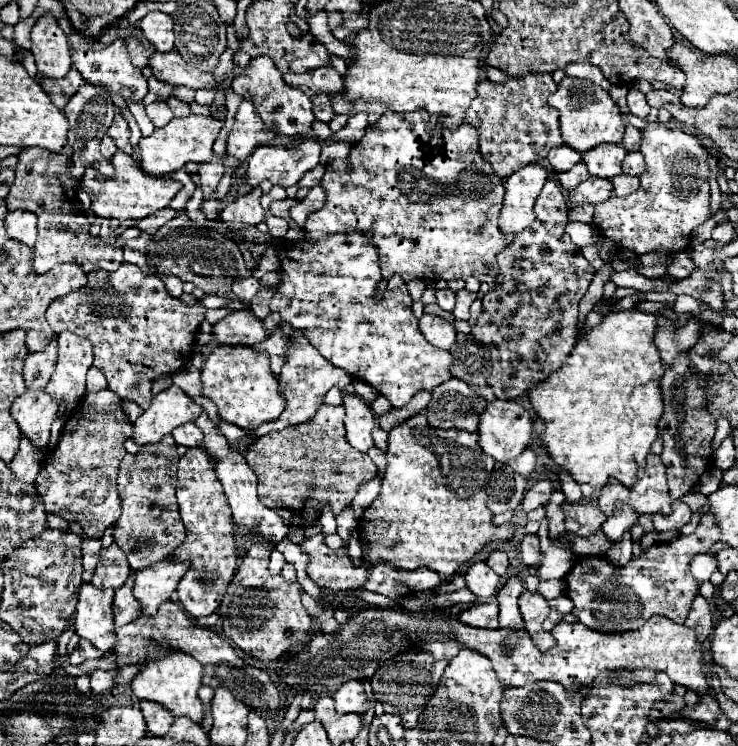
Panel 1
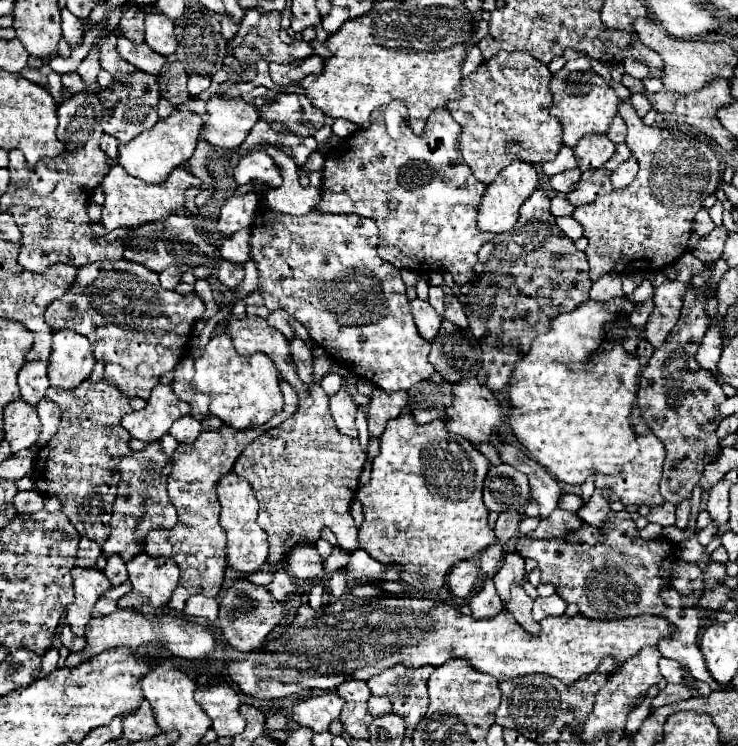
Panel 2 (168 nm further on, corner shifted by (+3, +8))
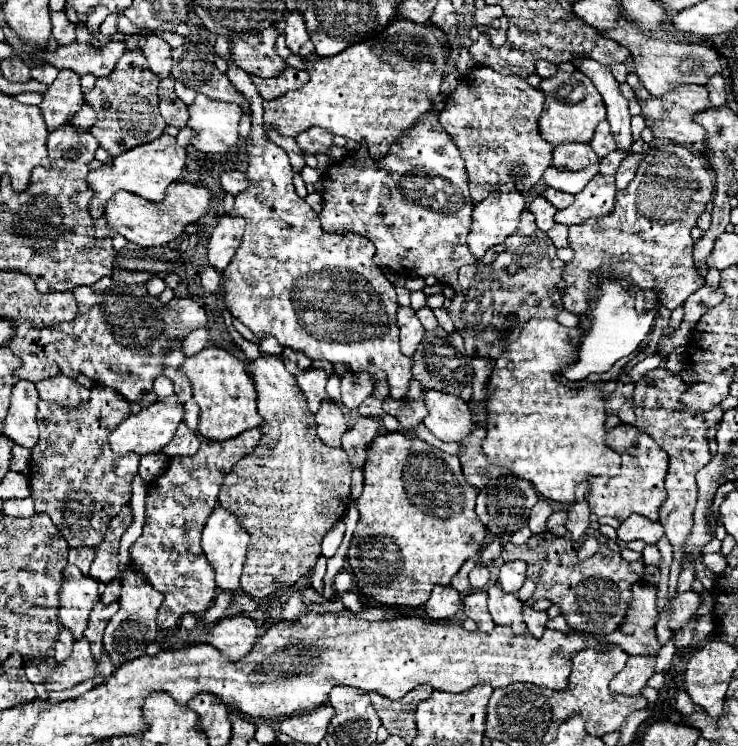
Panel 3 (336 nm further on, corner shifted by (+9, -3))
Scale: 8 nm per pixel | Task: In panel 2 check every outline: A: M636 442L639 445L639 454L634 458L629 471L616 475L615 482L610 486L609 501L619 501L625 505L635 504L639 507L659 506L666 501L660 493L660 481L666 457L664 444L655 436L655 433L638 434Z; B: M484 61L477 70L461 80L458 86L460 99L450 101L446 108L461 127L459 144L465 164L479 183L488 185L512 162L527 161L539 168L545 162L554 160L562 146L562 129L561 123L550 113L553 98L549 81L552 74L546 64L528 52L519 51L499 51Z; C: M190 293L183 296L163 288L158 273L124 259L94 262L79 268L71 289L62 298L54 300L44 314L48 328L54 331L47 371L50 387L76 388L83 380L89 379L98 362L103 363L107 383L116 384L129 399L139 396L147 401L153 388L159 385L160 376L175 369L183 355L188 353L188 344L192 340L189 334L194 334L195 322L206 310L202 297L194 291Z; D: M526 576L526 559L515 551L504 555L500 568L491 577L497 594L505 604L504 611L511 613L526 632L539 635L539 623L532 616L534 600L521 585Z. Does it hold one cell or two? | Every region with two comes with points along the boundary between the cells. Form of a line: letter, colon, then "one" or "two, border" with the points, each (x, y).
A: one
B: one
C: two, border (54, 331), (71, 329), (83, 335), (89, 341), (90, 350), (97, 361)
D: two, border (520, 584), (518, 582), (514, 583), (509, 588), (509, 596), (505, 604)

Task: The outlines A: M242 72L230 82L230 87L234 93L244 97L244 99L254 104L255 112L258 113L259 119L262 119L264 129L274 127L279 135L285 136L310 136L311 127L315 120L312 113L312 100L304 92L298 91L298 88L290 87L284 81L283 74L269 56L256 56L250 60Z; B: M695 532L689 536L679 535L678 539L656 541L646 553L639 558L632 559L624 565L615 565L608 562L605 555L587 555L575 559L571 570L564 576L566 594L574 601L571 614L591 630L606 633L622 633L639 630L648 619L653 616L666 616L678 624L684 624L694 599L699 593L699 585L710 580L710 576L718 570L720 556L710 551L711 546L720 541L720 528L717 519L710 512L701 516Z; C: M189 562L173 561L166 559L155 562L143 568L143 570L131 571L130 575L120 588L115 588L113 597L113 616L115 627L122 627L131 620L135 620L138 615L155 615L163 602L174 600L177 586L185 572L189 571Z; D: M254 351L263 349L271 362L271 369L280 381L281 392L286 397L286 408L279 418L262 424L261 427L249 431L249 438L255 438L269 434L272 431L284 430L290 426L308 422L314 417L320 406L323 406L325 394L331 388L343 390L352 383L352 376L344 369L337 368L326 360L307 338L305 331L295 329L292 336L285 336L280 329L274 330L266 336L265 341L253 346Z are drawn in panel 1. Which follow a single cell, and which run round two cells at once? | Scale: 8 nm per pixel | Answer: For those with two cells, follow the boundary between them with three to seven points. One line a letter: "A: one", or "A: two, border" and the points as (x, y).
A: one
B: two, border (709, 550), (698, 552), (689, 563), (690, 573), (699, 584)
C: two, border (135, 573), (132, 592), (141, 606), (143, 614)
D: two, border (289, 337), (284, 348), (283, 364), (277, 376)

